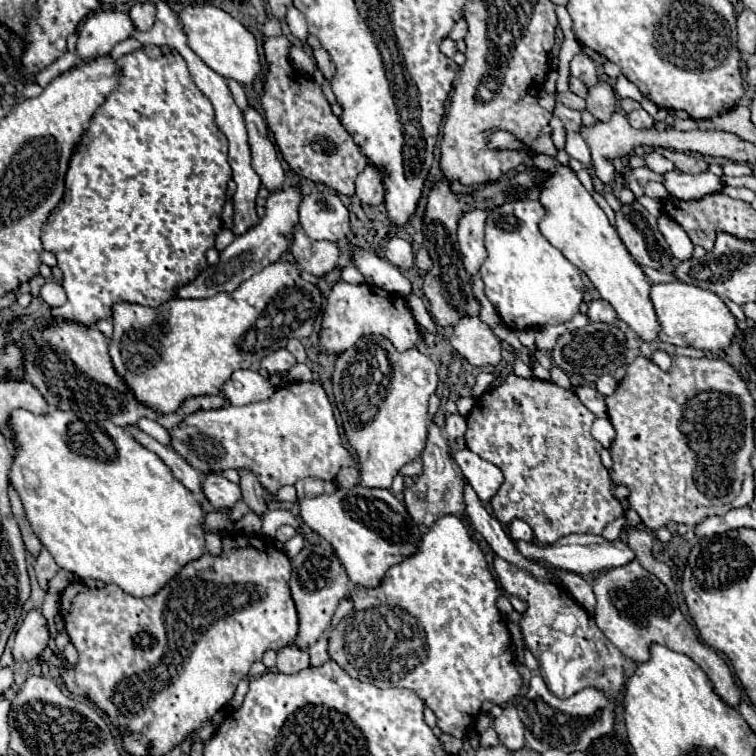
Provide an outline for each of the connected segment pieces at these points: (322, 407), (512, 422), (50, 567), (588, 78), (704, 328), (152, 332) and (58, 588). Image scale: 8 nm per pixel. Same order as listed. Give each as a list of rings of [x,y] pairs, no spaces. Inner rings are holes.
[[[289,383],[279,387],[269,401],[193,413],[185,417],[183,423],[177,425],[177,429],[171,429],[171,437],[173,437],[171,447],[195,469],[203,473],[207,471],[219,473],[223,469],[249,467],[271,495],[275,495],[275,491],[279,491],[283,485],[295,485],[295,481],[305,477],[333,481],[341,467],[353,465],[353,455],[341,443],[331,403],[319,383]]]
[[[509,373],[499,387],[485,391],[477,399],[475,407],[467,415],[465,443],[473,453],[503,471],[505,481],[491,499],[493,513],[503,525],[513,519],[523,519],[533,529],[535,539],[541,545],[547,545],[569,533],[601,535],[607,523],[623,515],[621,503],[611,493],[613,483],[609,481],[609,473],[599,459],[601,443],[591,435],[593,421],[595,415],[573,391],[555,387],[555,383],[539,381],[535,377],[523,379],[515,373]]]
[[[43,549],[41,555],[39,555],[37,561],[35,561],[35,573],[37,573],[37,579],[39,579],[39,583],[41,583],[41,587],[43,587],[45,591],[47,591],[47,581],[49,581],[57,571],[59,571],[59,567],[57,567],[55,559],[51,557],[51,553],[49,553],[47,549]]]
[[[577,53],[571,59],[571,75],[579,77],[587,87],[593,87],[597,83],[597,69],[593,59],[589,59],[585,53]]]
[[[681,281],[653,283],[651,285],[651,303],[655,307],[661,343],[671,343],[679,347],[695,347],[695,349],[715,353],[715,351],[725,349],[735,335],[737,323],[731,311],[727,309],[727,305],[721,301],[721,297],[701,287],[687,285]]]
[[[277,261],[265,267],[261,273],[243,281],[229,297],[211,299],[169,299],[159,307],[143,307],[135,303],[115,303],[113,305],[113,337],[109,343],[109,355],[113,369],[121,381],[131,389],[135,399],[153,409],[155,413],[173,413],[183,401],[199,395],[221,393],[223,383],[231,377],[235,369],[251,369],[255,347],[257,363],[269,353],[287,345],[289,339],[303,339],[313,333],[315,319],[321,313],[321,293],[315,285],[307,283],[299,275],[295,263]],[[263,315],[263,327],[255,327],[257,319]]]
[[[59,571],[53,577],[53,583],[49,583],[49,593],[61,593],[71,581],[73,581],[73,575],[69,575],[67,571]]]

